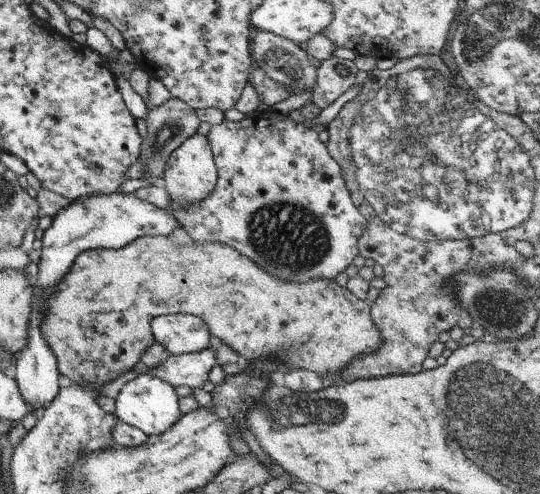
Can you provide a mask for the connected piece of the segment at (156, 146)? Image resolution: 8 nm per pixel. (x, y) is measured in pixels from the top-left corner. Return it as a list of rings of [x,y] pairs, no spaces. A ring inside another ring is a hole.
[[[170,97],[162,105],[147,110],[145,124],[146,137],[140,143],[140,155],[137,159],[144,165],[144,173],[141,177],[144,177],[144,179],[157,177],[160,180],[164,167],[166,167],[166,161],[168,161],[172,151],[178,149],[188,137],[196,134],[200,121],[196,117],[195,110],[188,107],[184,101],[180,101],[178,97]]]

